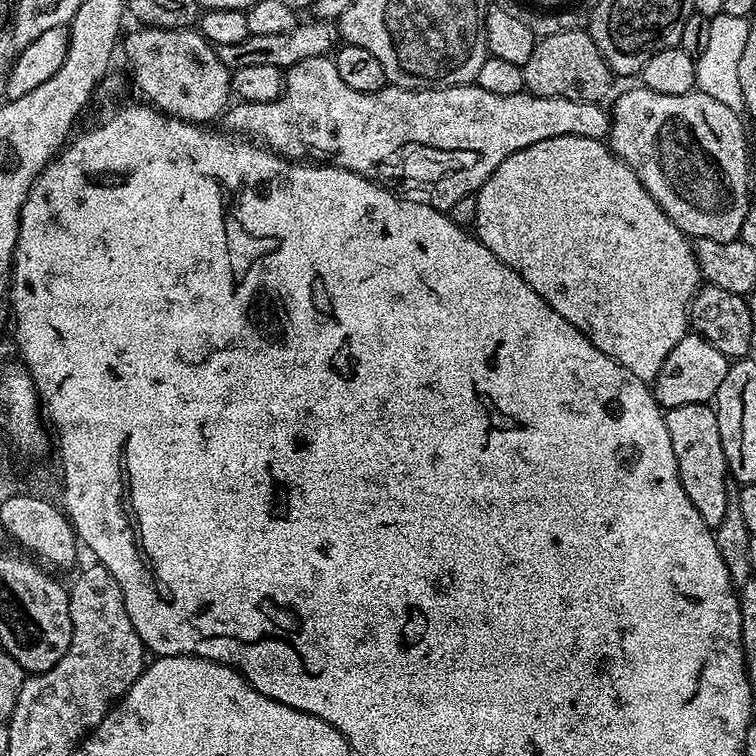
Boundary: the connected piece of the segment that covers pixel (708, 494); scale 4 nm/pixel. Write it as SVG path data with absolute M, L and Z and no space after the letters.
M711 403L674 406L664 412L664 421L666 430L670 430L670 446L674 446L674 458L678 462L682 490L686 490L686 498L690 498L690 502L694 502L694 510L698 510L698 514L702 514L702 522L706 522L706 526L714 530L720 525L722 518L726 518L730 487L728 463L726 454L722 450L722 434L718 434L716 409Z

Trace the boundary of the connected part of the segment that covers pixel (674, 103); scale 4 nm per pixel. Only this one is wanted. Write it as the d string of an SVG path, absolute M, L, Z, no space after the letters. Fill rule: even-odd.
M637 86L624 92L610 107L610 127L607 139L616 157L646 186L650 198L658 202L689 238L703 238L714 242L730 242L741 239L744 219L748 216L748 136L744 133L745 121L734 110L714 102L698 90L686 94L658 94L654 90Z

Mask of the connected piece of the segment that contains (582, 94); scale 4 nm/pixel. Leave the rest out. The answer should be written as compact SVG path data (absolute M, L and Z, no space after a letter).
M566 30L537 39L534 54L522 65L524 86L531 95L542 98L570 98L574 102L600 104L603 96L612 88L614 73L606 58L594 46L594 38L587 30Z

